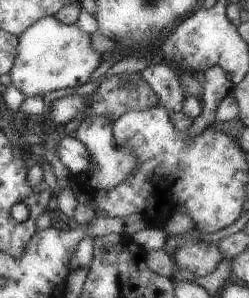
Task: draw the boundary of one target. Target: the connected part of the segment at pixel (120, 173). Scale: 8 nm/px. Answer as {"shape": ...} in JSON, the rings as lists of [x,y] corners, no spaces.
{"shape":[[[103,115],[83,117],[81,124],[75,130],[75,139],[83,144],[88,155],[88,164],[82,174],[70,174],[69,183],[73,182],[78,191],[88,194],[89,197],[95,193],[108,192],[126,180],[138,168],[138,161],[134,153],[128,147],[116,144],[115,140],[112,140],[112,124]]]}

